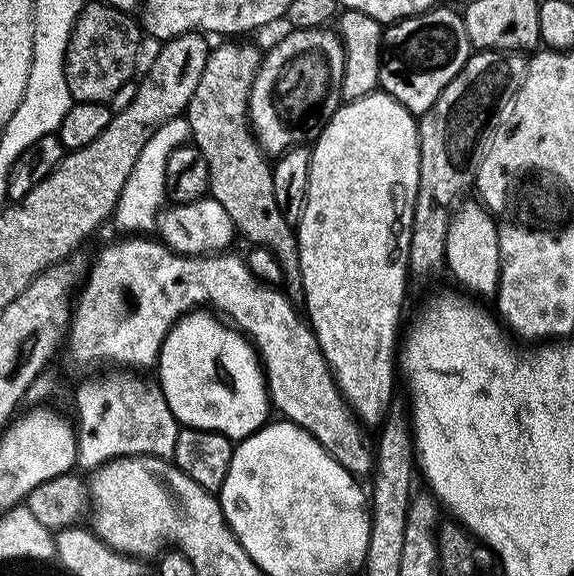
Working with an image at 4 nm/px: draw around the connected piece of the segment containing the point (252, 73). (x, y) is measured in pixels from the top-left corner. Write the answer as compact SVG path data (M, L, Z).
M231 40L228 46L216 45L209 56L209 64L205 64L205 76L201 76L201 84L197 84L197 92L189 104L185 115L191 126L194 145L205 156L205 164L209 164L210 197L225 208L229 220L233 220L236 231L243 234L255 246L275 254L279 266L283 269L283 278L287 281L285 293L295 304L303 302L303 277L301 276L301 260L299 259L299 239L296 231L281 216L281 208L277 208L277 196L273 192L273 166L268 155L260 149L255 141L249 111L251 109L251 93L253 84L259 75L259 69L265 65L265 54L255 46L242 46L242 41Z

